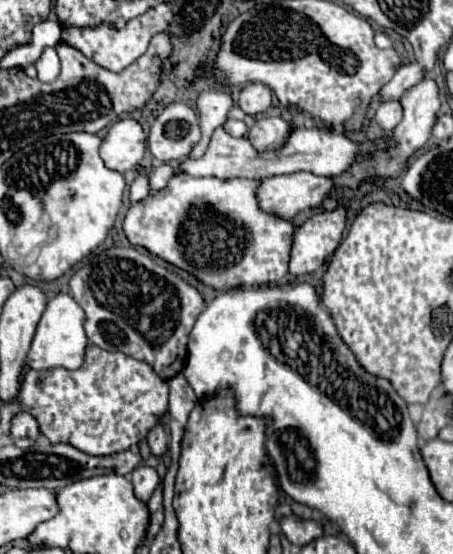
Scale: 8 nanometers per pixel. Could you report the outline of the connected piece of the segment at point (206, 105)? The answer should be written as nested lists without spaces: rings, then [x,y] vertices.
[[[200,91],[196,95],[196,111],[200,119],[202,129],[202,141],[196,145],[196,149],[190,153],[190,157],[202,157],[204,149],[208,147],[208,141],[216,127],[222,127],[228,119],[228,113],[232,109],[234,101],[228,91]]]

